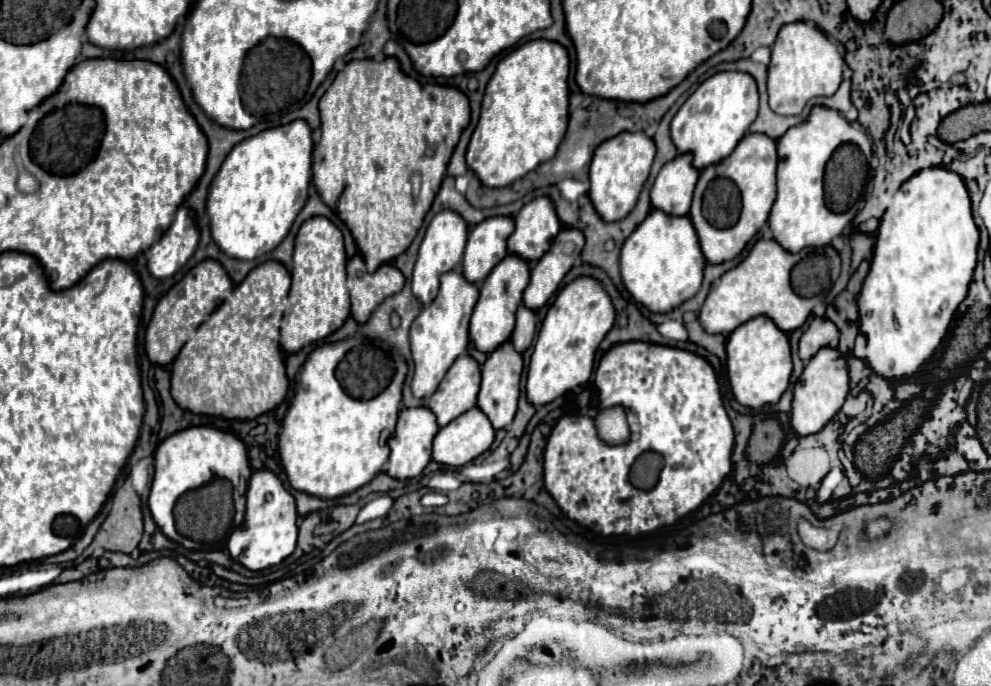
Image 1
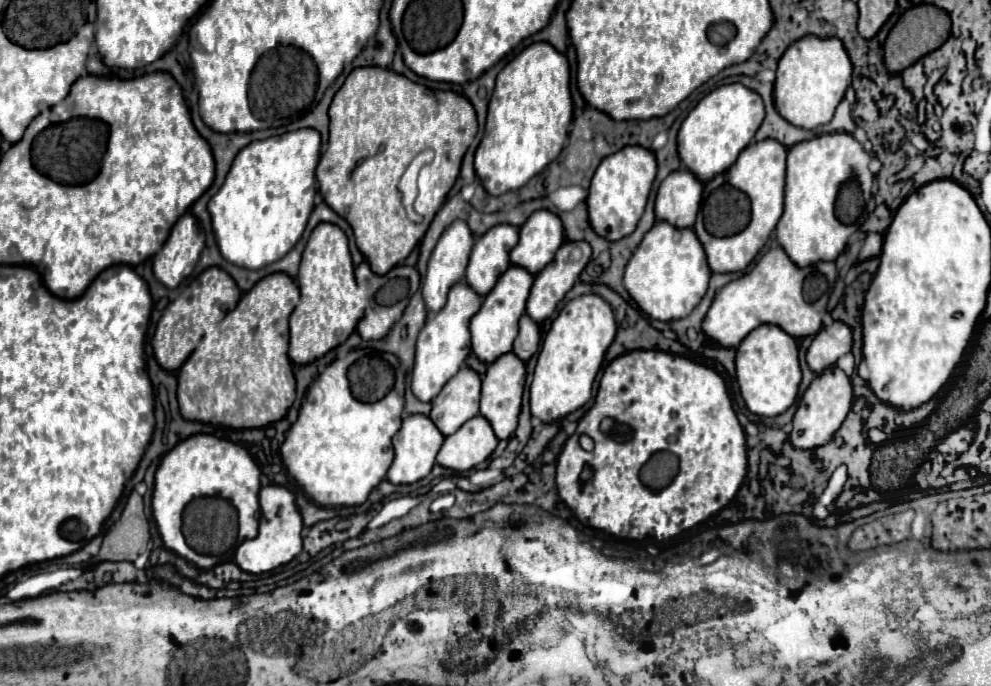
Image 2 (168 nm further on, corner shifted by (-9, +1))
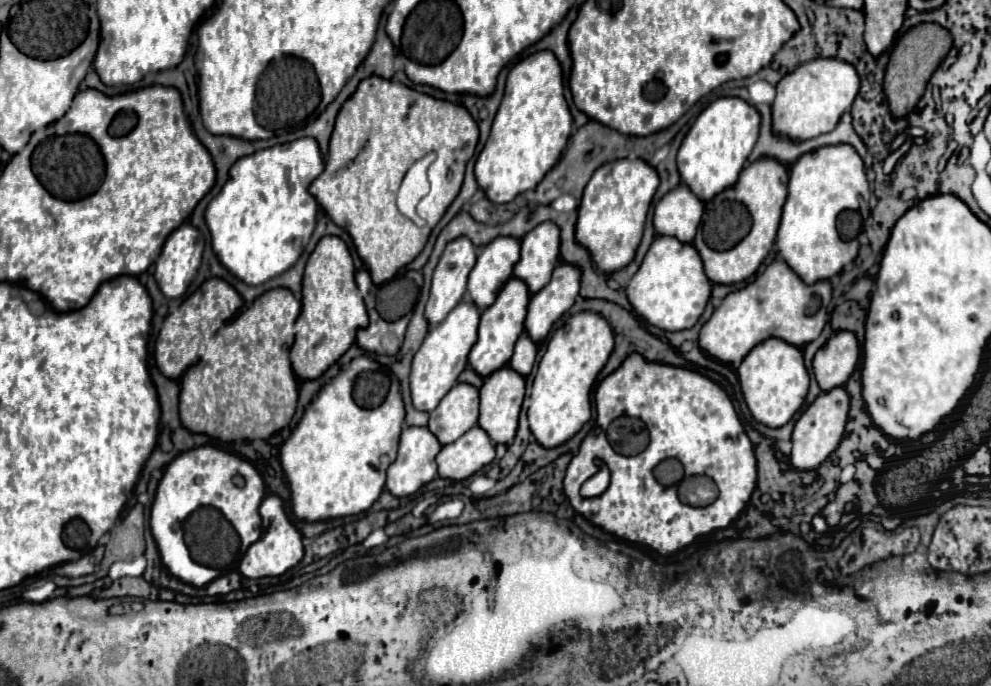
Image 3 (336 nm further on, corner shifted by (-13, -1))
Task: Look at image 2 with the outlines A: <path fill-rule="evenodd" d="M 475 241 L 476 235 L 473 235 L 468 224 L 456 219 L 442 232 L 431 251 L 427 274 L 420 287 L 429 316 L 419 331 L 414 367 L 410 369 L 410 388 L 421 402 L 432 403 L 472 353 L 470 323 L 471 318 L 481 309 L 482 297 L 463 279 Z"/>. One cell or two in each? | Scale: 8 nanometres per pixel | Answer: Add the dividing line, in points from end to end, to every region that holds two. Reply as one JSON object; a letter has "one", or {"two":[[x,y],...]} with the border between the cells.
{"A":{"two":[[462,280],[456,282],[449,289],[444,304],[436,312],[429,314]]}}

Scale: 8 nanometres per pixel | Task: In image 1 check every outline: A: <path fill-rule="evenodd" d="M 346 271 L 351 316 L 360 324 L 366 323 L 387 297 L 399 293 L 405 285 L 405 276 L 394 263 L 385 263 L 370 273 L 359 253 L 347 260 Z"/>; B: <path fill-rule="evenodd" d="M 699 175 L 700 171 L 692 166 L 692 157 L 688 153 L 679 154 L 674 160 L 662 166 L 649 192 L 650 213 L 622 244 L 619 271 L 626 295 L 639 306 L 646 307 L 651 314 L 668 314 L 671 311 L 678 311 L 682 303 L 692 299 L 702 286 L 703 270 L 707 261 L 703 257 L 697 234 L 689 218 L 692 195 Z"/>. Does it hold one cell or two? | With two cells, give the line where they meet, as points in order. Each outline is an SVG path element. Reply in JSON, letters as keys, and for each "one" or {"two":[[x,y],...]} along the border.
{"A":"one","B":{"two":[[651,208],[658,208],[673,216],[688,216]]}}

